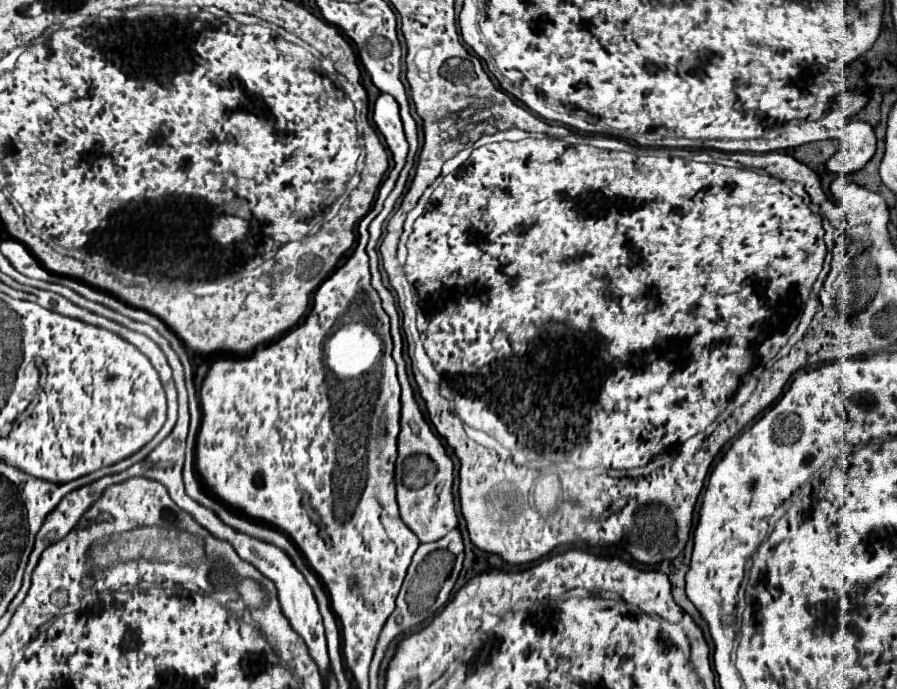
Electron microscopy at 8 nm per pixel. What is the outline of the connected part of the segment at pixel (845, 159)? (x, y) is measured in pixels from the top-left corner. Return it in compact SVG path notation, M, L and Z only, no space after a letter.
M848 121L846 131L850 131L850 143L844 139L842 145L838 145L838 151L834 157L826 163L828 171L850 175L858 169L862 169L876 151L876 137L874 129L864 121Z

